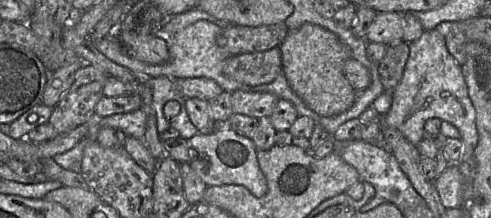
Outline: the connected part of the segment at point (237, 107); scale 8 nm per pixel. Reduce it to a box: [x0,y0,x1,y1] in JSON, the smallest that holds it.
[230,90,279,119]

